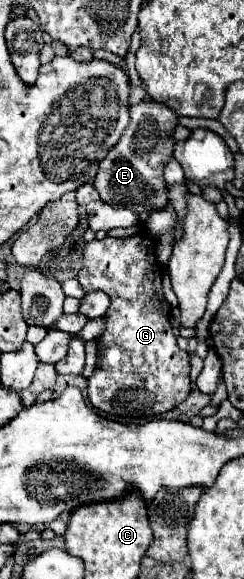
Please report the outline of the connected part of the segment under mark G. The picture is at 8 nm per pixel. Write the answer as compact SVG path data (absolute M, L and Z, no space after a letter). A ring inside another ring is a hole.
M138 230L130 238L110 238L92 240L84 246L82 270L76 280L82 284L84 292L102 290L110 296L110 308L104 314L106 328L96 338L98 362L94 374L88 378L88 400L94 408L126 418L148 418L176 408L190 394L190 354L182 352L172 334L168 322L170 310L162 292L164 268L156 260L156 238L146 230Z

